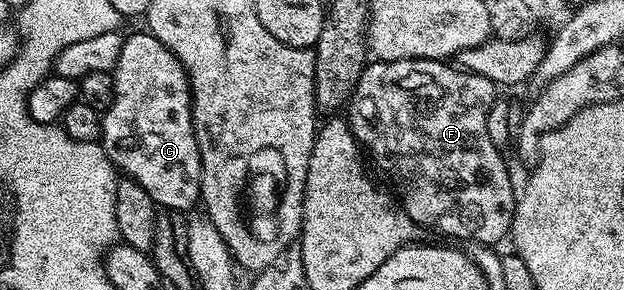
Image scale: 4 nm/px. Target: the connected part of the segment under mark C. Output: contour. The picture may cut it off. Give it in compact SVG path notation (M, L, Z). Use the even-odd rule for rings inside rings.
M127 34L123 38L120 57L112 72L114 96L102 115L100 146L115 168L125 178L136 180L159 208L170 213L186 213L193 203L199 202L202 193L202 162L190 112L190 78L182 62L156 36L141 34Z

